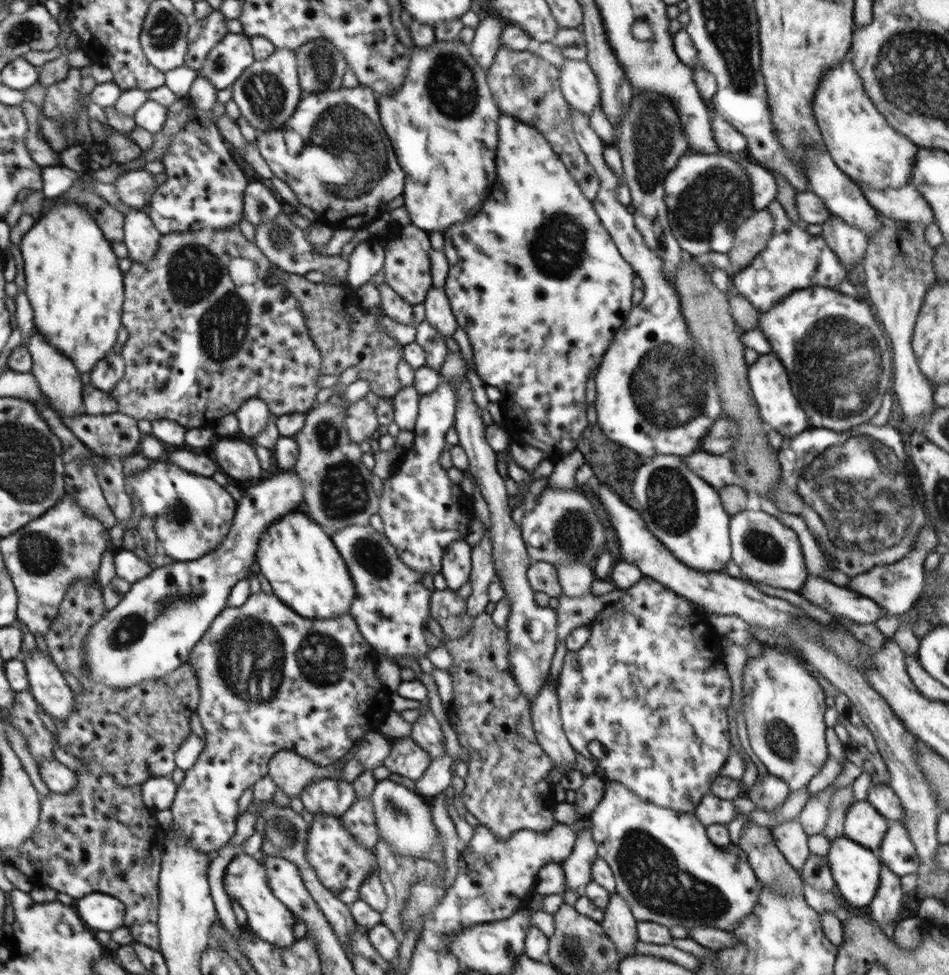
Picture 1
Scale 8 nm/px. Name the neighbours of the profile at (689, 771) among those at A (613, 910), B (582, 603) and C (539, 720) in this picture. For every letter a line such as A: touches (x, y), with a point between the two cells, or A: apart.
A: apart
B: touches (597, 613)
C: touches (562, 724)

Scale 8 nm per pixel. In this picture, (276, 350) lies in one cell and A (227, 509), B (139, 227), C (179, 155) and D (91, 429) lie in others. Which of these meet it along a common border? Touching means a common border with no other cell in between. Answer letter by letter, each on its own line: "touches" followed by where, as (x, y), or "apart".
A: apart
B: touches (140, 262)
C: touches (202, 228)
D: touches (126, 413)

